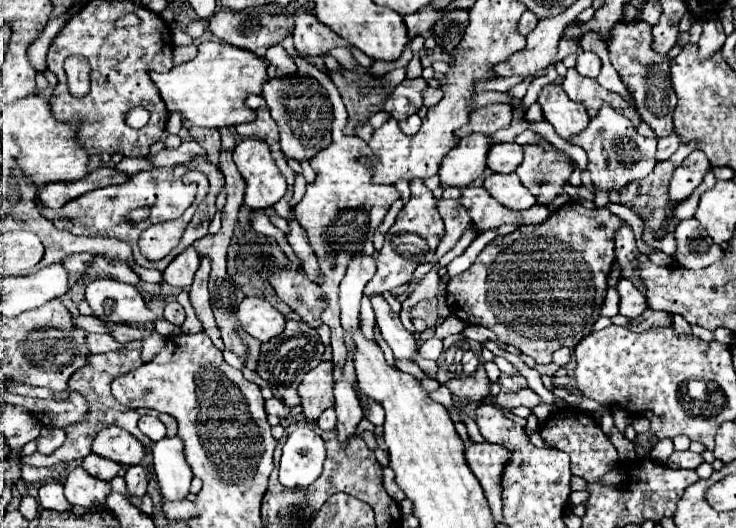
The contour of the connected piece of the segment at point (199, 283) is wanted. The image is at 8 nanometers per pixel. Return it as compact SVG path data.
M202 256L202 258L200 258L200 268L198 268L196 278L194 278L194 284L190 286L190 302L192 302L194 310L196 310L196 316L200 318L202 326L204 326L204 332L214 340L214 344L216 344L220 350L224 350L224 344L222 344L218 326L216 326L216 322L214 322L212 308L210 308L208 276L210 276L210 258L208 258L208 256Z

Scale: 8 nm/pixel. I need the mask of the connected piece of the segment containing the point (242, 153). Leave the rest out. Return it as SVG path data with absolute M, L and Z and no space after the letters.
M246 138L234 148L234 162L246 180L244 204L252 210L264 210L276 204L288 190L284 176L274 164L268 144L258 138Z

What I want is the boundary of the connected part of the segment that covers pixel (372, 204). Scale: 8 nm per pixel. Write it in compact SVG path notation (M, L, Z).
M290 56L297 66L300 77L316 79L330 94L332 106L334 106L334 122L332 122L332 132L334 140L328 148L318 152L312 160L310 166L316 172L316 180L308 184L304 198L294 206L296 220L300 226L308 232L308 242L318 258L320 264L320 278L322 278L322 292L328 302L328 308L322 312L322 322L326 322L332 330L332 362L334 362L334 378L340 376L338 370L342 370L342 364L346 362L346 348L344 348L344 332L340 326L340 310L338 310L338 284L348 268L348 262L356 256L374 256L376 248L372 244L374 230L382 222L386 210L400 198L400 192L394 186L380 186L370 180L370 170L358 160L362 152L366 152L366 142L358 136L346 136L344 126L346 126L346 108L342 104L340 92L334 86L329 76L318 70L314 65L305 59L297 56Z

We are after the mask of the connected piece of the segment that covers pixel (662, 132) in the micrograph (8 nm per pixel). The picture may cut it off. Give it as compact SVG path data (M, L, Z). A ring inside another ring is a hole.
M644 20L632 22L616 22L610 30L610 60L612 66L618 70L624 86L628 88L636 110L640 112L642 120L656 132L658 138L668 136L674 130L672 114L676 108L676 94L670 82L670 56L658 54L652 48L652 26Z

